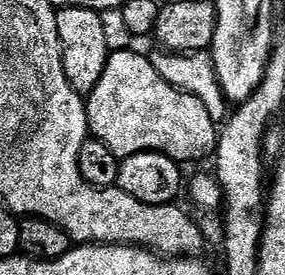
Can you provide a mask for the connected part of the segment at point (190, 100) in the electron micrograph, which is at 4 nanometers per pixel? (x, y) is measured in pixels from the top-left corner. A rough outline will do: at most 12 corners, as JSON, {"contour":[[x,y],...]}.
{"contour":[[110,52],[87,97],[119,159],[212,158],[219,125],[148,56]]}

